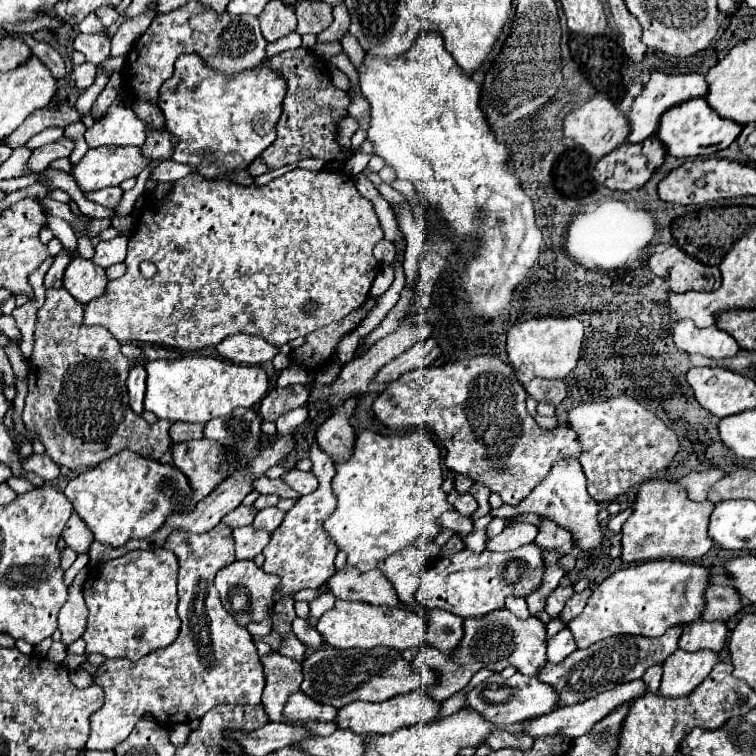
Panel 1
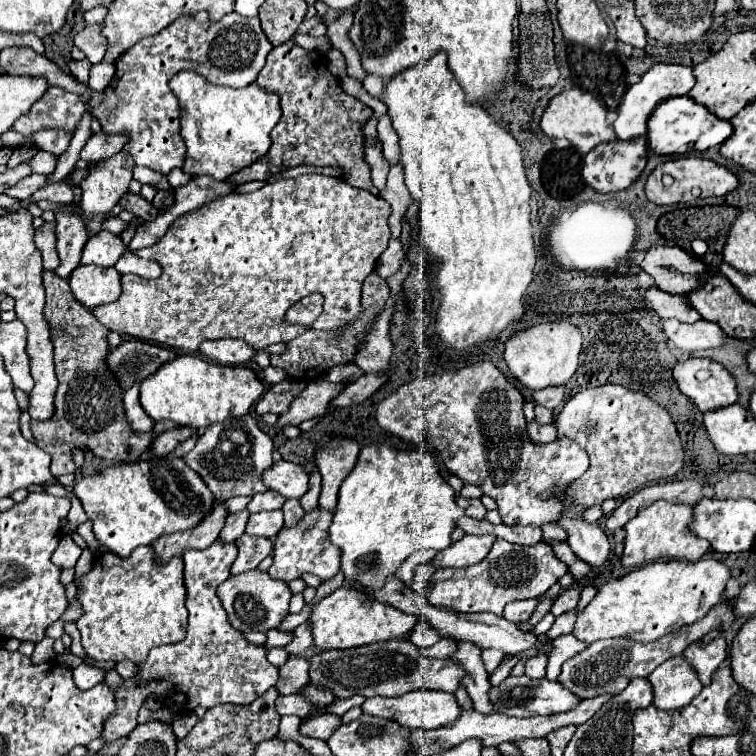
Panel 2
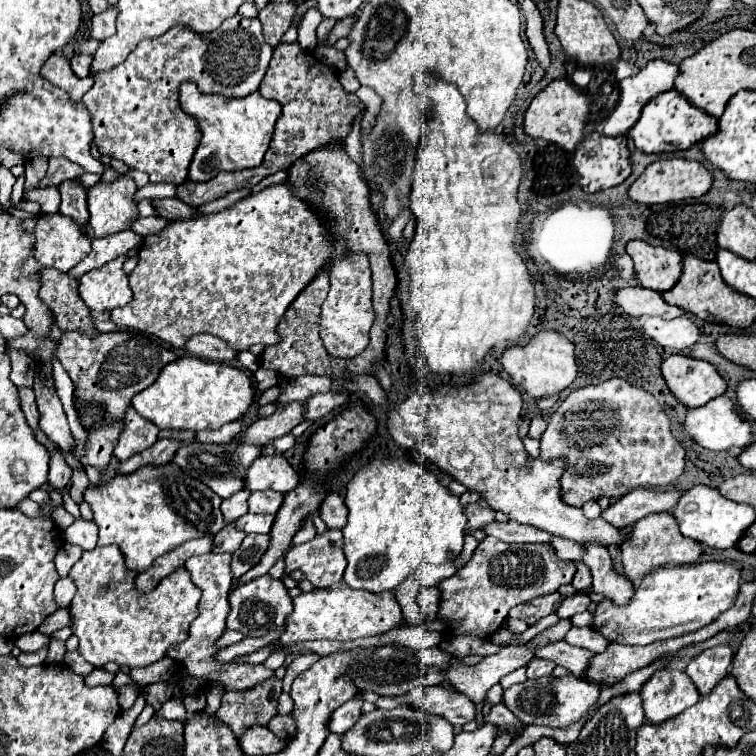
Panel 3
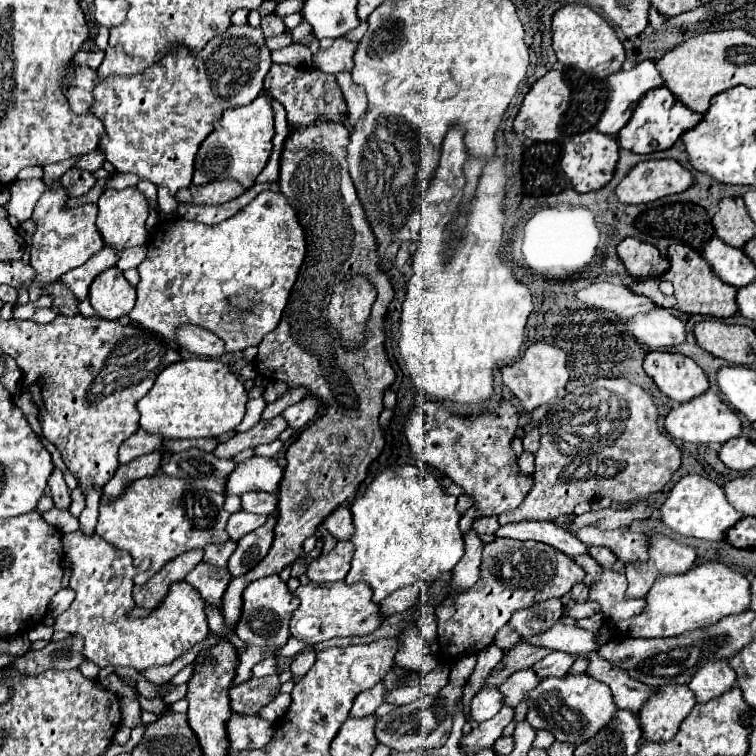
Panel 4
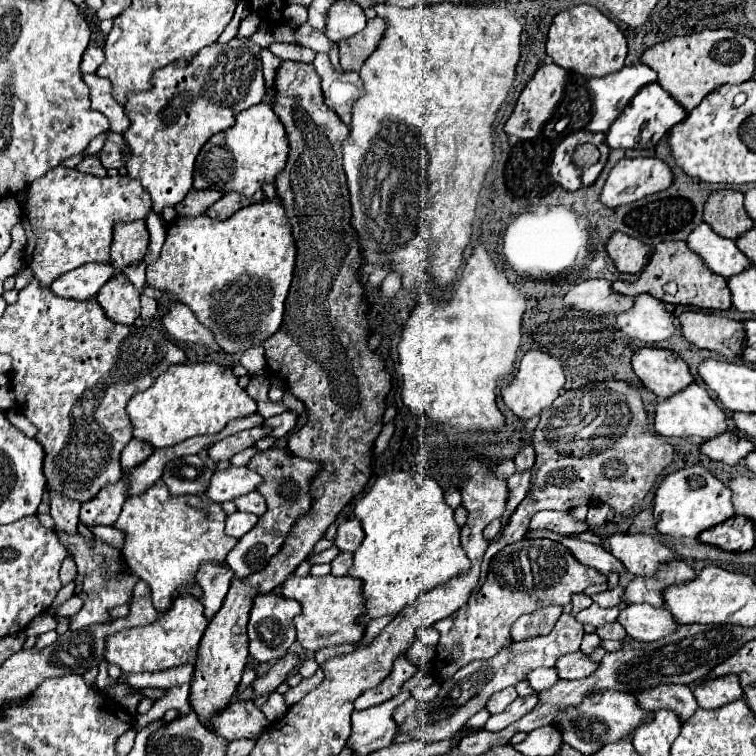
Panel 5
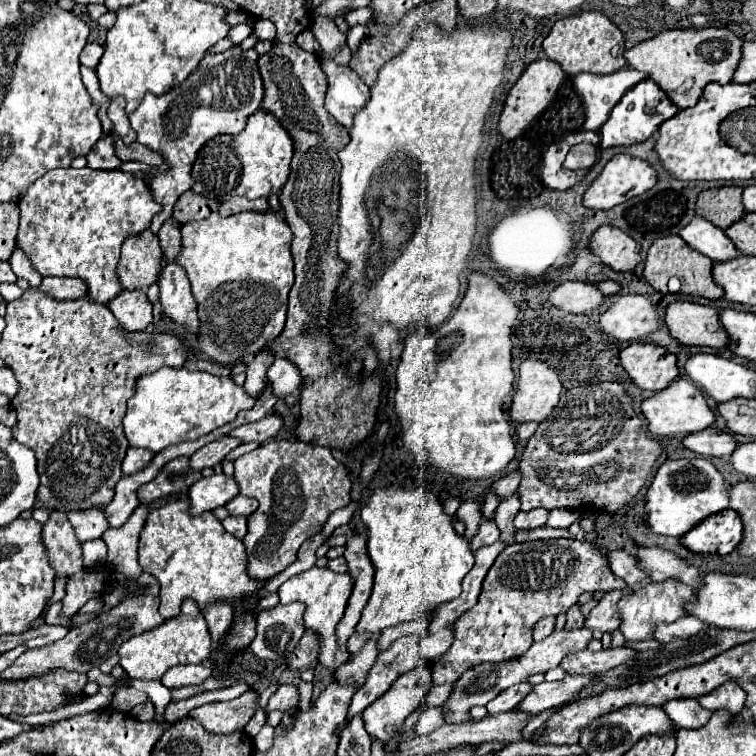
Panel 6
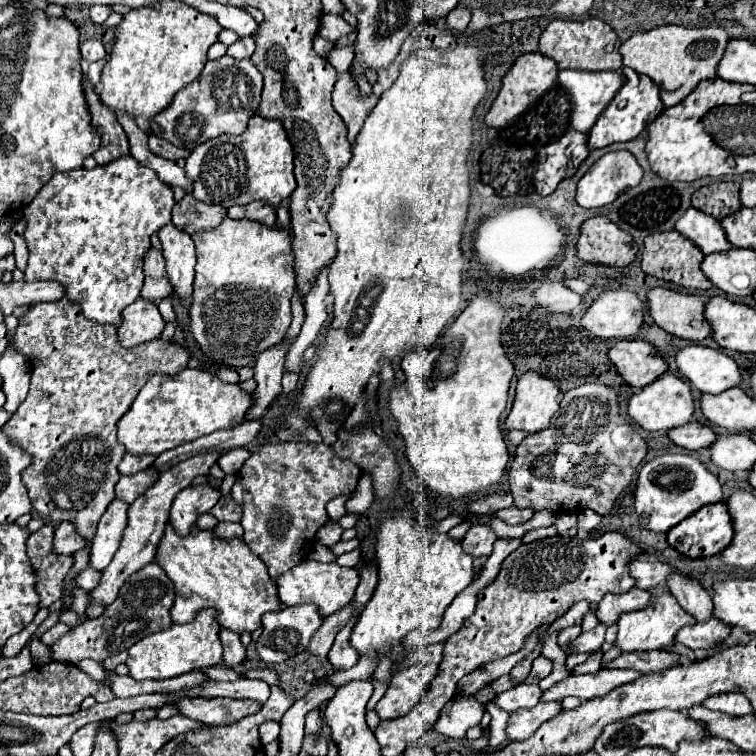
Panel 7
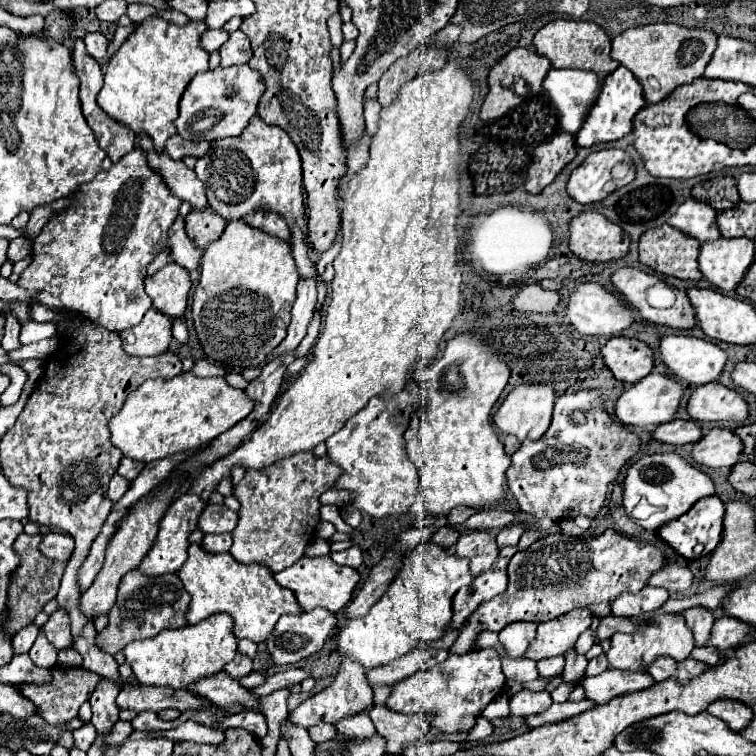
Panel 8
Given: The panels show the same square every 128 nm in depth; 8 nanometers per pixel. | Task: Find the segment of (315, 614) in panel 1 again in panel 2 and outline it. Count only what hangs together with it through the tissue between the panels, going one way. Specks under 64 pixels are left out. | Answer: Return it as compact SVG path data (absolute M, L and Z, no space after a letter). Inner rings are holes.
M306 620L296 628L296 638L286 646L286 652L288 654L302 654L310 646L312 646L312 630L308 628L308 620Z

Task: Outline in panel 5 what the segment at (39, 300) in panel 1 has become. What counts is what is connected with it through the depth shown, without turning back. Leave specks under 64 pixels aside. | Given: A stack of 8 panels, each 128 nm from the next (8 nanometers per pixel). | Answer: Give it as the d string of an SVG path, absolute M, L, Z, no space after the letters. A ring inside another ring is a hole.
M56 166L30 184L30 196L24 204L22 226L28 244L24 260L34 270L34 278L42 288L88 262L110 262L112 226L114 222L130 222L146 218L152 202L138 180L130 176L86 176L78 170Z

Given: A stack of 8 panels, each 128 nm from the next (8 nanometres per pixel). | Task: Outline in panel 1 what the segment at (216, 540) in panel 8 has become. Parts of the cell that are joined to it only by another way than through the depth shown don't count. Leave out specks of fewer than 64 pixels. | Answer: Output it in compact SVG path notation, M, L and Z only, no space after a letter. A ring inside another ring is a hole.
M264 508L264 510L260 510L258 516L254 518L254 524L252 524L252 526L254 526L254 528L268 530L268 532L274 532L274 530L282 524L284 514L286 514L286 512L278 510L278 508Z

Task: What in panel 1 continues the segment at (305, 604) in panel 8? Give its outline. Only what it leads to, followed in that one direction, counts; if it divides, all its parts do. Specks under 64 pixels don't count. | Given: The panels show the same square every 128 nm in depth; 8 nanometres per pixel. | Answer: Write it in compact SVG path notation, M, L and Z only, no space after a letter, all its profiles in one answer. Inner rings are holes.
M336 600L336 606L328 610L316 624L316 630L324 636L326 644L334 648L376 648L386 646L398 652L410 650L414 646L420 646L426 636L426 626L420 616L414 612L406 612L402 608L384 608L384 606L372 606L364 602L344 602ZM270 618L262 620L262 622L252 622L246 626L246 630L252 634L252 636L258 636L258 638L264 638L270 634Z

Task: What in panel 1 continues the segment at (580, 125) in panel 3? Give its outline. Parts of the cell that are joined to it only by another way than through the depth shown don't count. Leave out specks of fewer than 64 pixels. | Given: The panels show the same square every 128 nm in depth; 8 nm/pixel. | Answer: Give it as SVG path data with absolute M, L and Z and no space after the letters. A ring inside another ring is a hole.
M594 96L592 100L578 106L576 110L572 110L564 118L564 136L580 142L588 150L588 154L592 158L598 158L598 160L604 158L608 152L612 152L614 148L618 148L620 144L624 144L626 138L628 138L628 118L626 118L626 114L620 112L616 106L614 106L614 112L610 112L608 104L610 104L608 98Z

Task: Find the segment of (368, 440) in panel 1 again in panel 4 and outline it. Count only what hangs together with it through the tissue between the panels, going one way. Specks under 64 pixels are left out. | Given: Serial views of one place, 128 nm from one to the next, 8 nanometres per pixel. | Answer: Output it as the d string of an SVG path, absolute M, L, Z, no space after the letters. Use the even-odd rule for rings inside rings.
M406 464L378 472L350 506L354 520L350 542L356 550L344 582L366 582L374 592L374 602L380 604L394 590L410 586L418 578L436 580L442 572L452 570L464 556L456 500L420 466Z

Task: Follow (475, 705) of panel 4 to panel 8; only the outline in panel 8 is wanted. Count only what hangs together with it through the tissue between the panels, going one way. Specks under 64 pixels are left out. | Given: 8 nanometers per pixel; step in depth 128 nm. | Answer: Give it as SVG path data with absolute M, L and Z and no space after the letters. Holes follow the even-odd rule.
M520 690L510 696L510 714L512 716L530 716L546 710L552 704L550 692L532 692L532 690Z

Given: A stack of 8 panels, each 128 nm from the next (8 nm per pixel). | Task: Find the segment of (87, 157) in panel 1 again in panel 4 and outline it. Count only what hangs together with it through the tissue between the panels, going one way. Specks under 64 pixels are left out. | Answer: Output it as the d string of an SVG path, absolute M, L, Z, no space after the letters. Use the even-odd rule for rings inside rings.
M108 188L98 200L96 226L100 228L100 234L104 236L104 242L114 246L120 252L124 248L146 244L146 238L148 238L146 218L148 218L148 200L138 188L126 188L126 190Z

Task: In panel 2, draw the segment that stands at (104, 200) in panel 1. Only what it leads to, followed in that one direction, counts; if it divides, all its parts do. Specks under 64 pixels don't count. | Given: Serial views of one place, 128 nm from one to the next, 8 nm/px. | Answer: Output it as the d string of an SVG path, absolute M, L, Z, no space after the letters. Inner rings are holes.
M126 192L120 198L120 204L122 204L124 210L128 210L128 212L140 216L140 218L144 218L146 222L152 222L158 216L158 210L150 202L146 202L144 198L140 198L140 196L132 194L132 192Z

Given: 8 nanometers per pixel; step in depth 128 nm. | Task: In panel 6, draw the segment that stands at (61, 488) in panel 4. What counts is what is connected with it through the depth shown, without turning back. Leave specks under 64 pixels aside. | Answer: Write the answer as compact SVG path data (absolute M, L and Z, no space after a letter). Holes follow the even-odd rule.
M50 512L42 536L50 554L50 564L56 570L56 576L68 576L84 570L82 546L76 540L72 524L68 524L68 516L64 512Z

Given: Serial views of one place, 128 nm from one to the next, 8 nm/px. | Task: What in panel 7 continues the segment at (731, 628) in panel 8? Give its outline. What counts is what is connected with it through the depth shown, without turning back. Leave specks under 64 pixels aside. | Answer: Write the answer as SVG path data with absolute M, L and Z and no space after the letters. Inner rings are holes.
M712 618L712 620L704 620L704 624L696 622L680 628L680 632L676 634L676 642L688 646L690 650L712 652L726 640L728 634L730 634L730 628L720 620Z

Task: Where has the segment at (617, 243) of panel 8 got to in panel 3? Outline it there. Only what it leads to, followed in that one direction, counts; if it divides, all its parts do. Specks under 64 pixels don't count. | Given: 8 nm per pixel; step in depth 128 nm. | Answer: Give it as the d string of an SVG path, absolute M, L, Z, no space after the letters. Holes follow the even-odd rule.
M638 240L628 242L626 250L634 260L638 282L644 288L666 292L680 280L682 254L678 250L666 250L662 246L652 246Z

